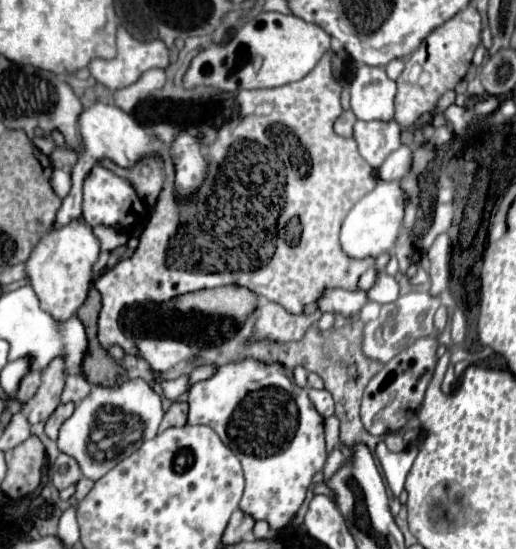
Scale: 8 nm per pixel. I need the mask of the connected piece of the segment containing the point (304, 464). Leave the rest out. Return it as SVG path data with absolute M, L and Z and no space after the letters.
M246 357L222 365L214 377L194 383L188 391L188 405L188 423L212 427L222 443L234 449L236 457L240 459L246 479L240 509L256 521L268 521L272 531L282 531L302 507L312 485L312 477L322 471L326 463L324 419L314 409L306 389L296 387L294 381L290 385L290 375L286 375L286 367L282 363L262 363L258 359Z

